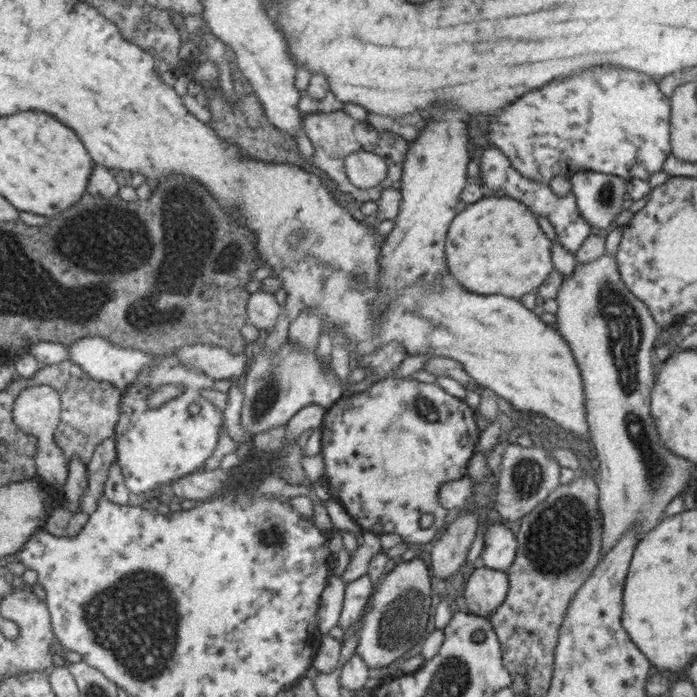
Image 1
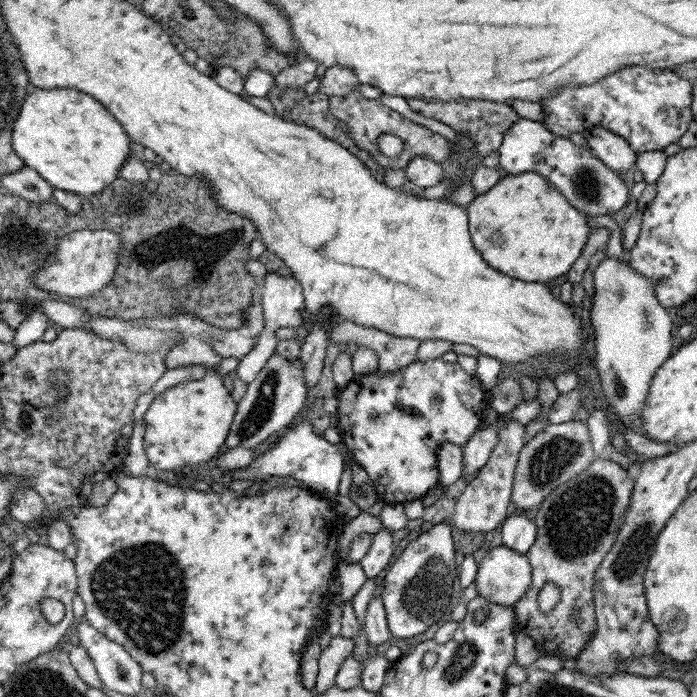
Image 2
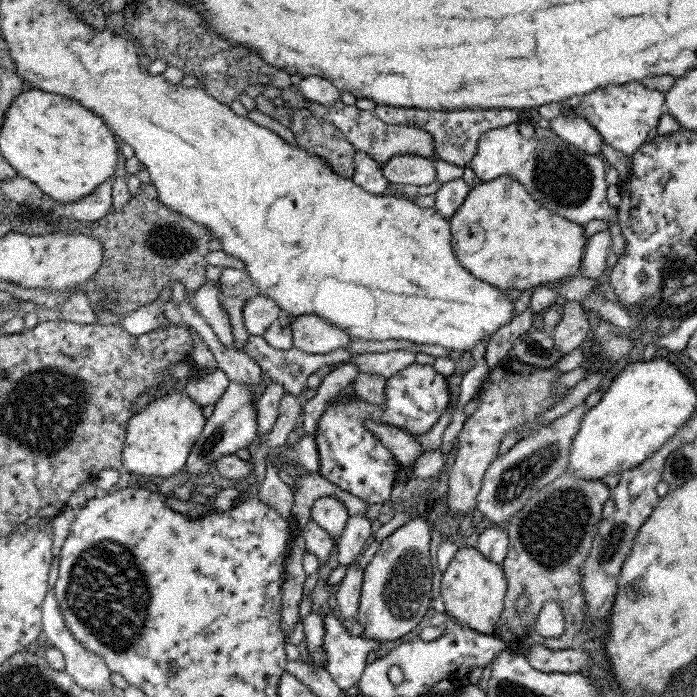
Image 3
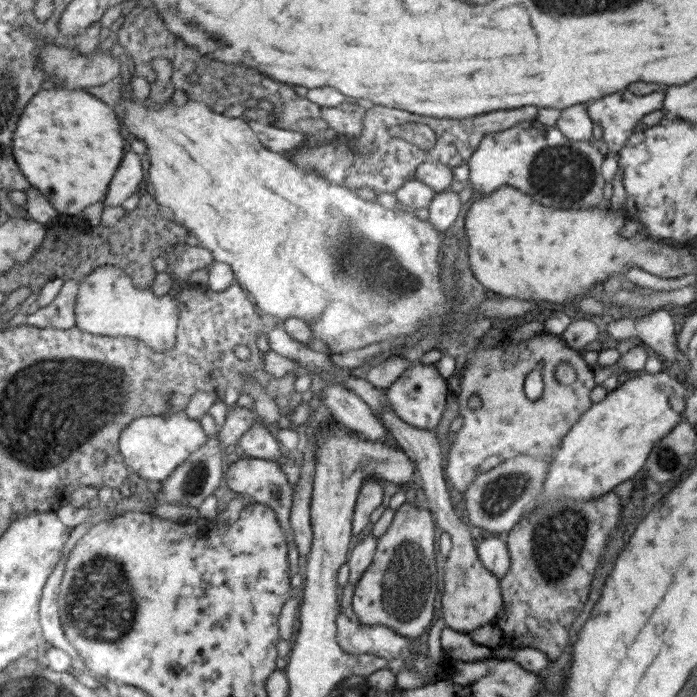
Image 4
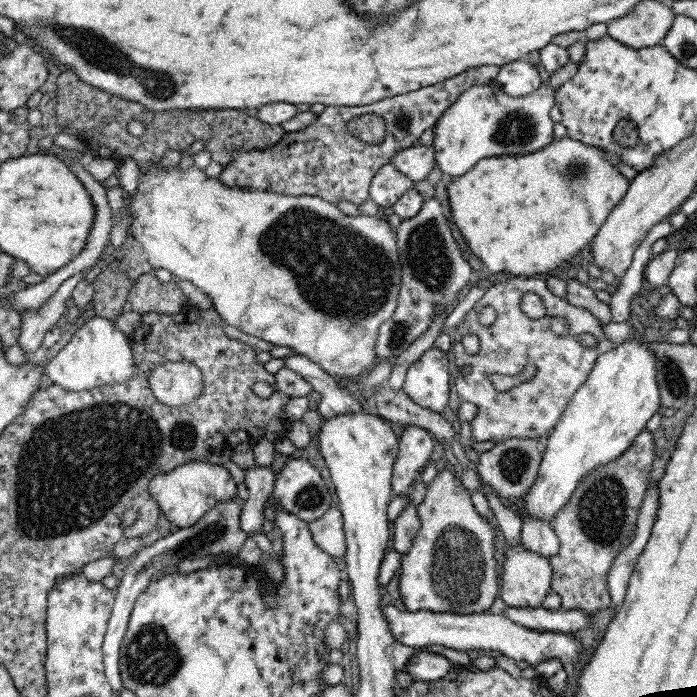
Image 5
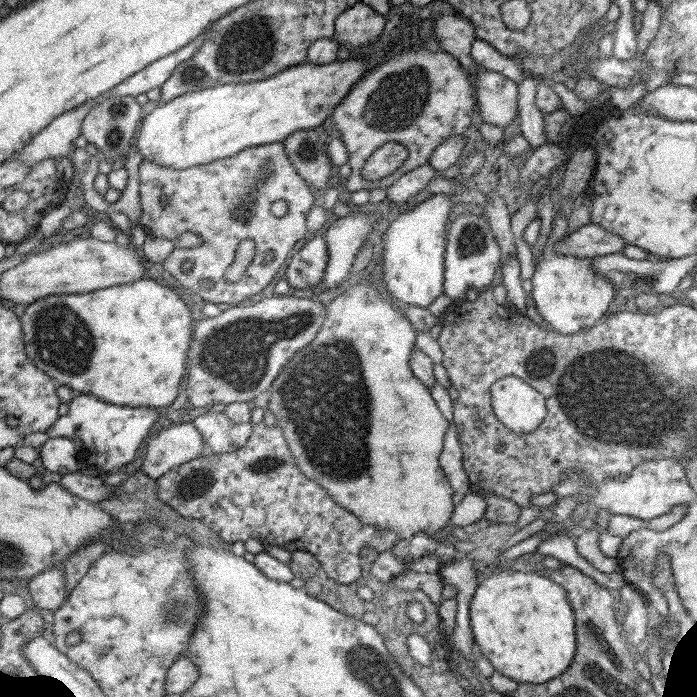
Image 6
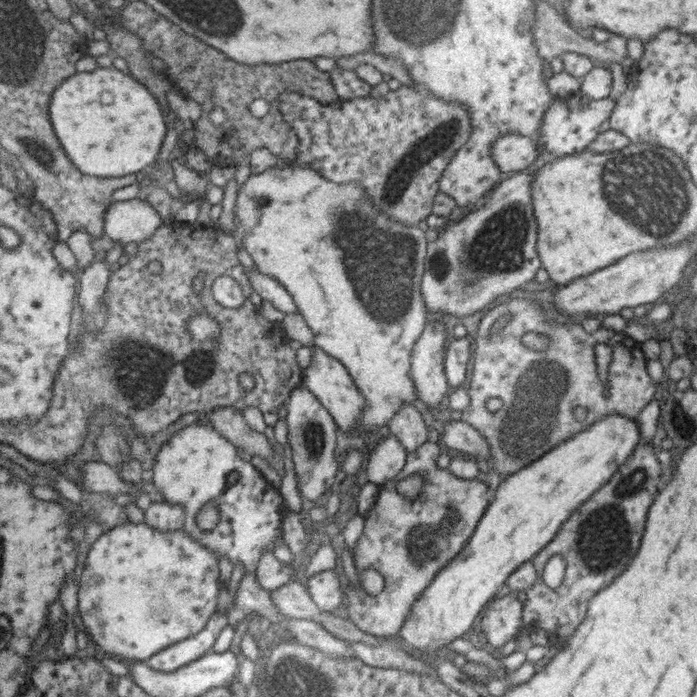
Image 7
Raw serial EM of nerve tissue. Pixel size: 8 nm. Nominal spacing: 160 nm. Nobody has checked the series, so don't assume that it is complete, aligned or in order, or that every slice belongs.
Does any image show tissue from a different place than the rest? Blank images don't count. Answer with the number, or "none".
none

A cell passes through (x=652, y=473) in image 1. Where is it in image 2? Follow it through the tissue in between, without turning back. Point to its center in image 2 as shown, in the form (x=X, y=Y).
(x=632, y=333)

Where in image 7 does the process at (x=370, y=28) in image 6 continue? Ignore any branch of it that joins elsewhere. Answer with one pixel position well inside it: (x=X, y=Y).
(x=501, y=620)

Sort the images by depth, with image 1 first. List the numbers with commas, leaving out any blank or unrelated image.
1, 2, 3, 4, 5, 6, 7

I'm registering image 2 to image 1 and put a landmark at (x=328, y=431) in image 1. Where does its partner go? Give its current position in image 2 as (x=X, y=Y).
(x=349, y=402)

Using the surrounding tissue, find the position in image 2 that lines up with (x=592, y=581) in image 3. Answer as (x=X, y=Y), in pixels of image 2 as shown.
(x=618, y=580)

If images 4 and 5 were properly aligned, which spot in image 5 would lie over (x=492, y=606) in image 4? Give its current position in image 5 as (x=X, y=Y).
(x=544, y=569)

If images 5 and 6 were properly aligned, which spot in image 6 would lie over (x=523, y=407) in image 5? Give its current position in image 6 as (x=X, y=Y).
(x=253, y=187)

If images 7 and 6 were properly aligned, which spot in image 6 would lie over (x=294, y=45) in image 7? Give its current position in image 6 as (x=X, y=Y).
(x=317, y=617)

